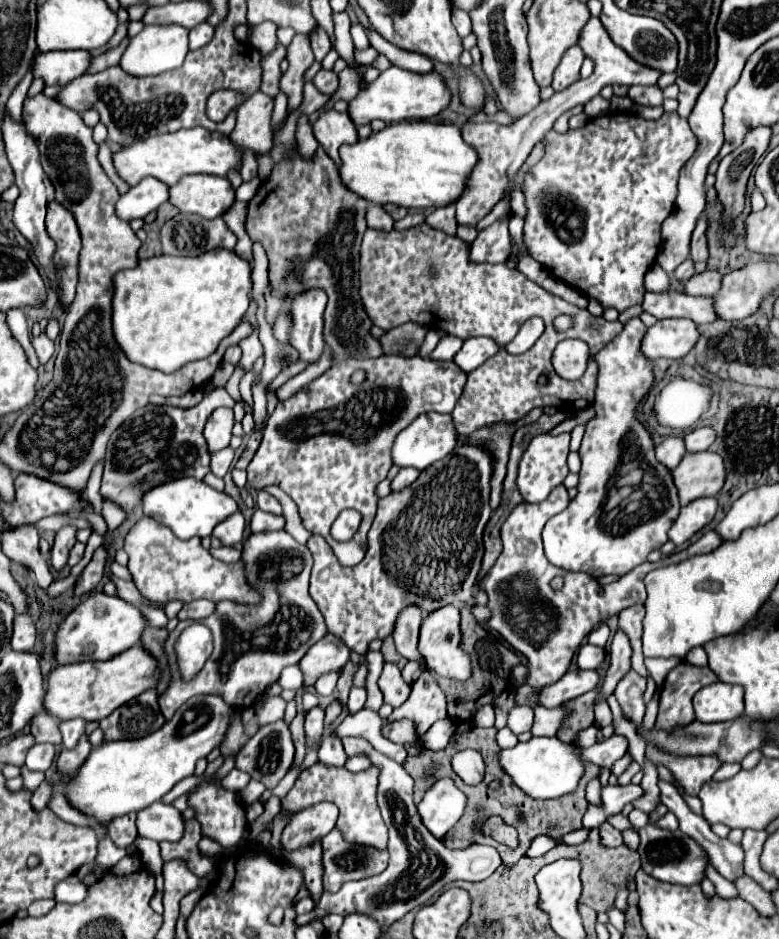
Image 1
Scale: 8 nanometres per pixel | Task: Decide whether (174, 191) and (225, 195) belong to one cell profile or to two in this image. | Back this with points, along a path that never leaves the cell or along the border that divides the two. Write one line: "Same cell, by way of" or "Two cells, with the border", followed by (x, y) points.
Same cell, by way of (199, 194)

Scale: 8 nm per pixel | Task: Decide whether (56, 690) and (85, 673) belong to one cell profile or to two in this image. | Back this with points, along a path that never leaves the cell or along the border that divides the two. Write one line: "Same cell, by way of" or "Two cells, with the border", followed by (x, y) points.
Same cell, by way of (75, 688)

